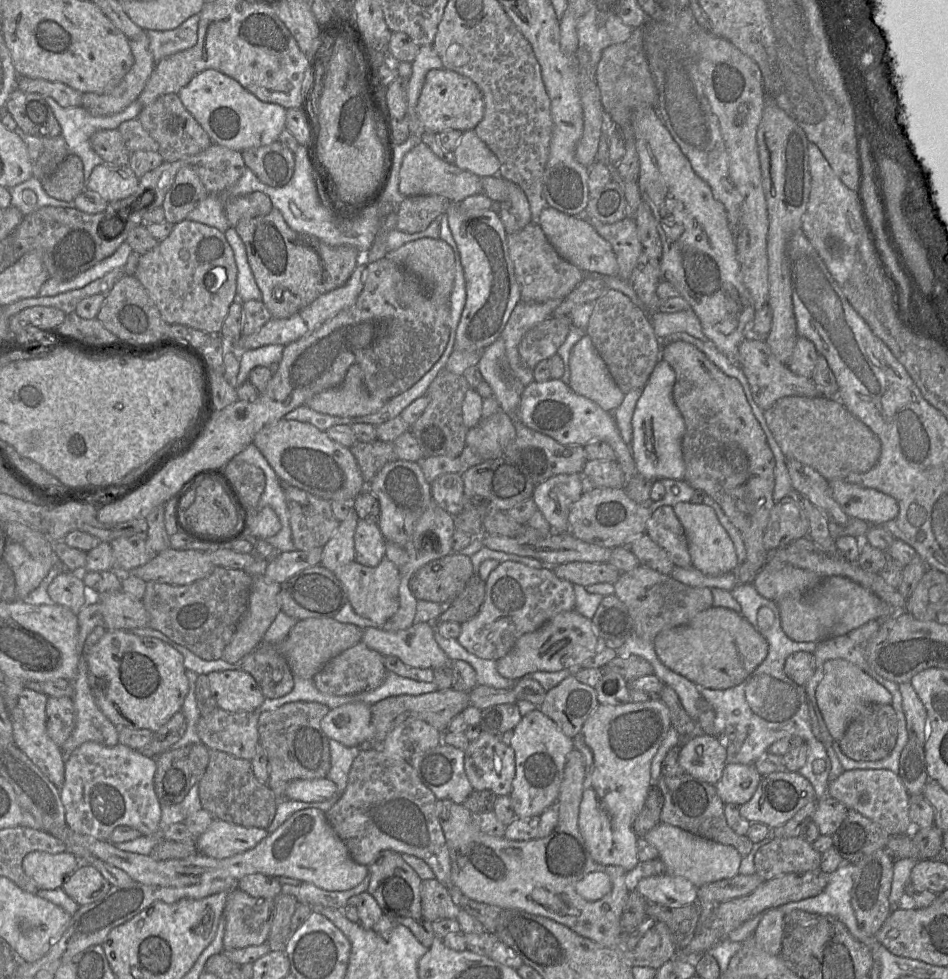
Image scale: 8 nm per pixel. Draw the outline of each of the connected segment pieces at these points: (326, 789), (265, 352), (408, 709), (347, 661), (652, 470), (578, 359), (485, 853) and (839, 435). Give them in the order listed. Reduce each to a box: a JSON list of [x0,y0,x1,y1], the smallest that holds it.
[[286,778,337,802],[234,344,284,388],[369,688,470,746],[312,641,387,696],[630,359,685,481],[569,334,625,414],[437,749,632,947],[763,396,881,481]]

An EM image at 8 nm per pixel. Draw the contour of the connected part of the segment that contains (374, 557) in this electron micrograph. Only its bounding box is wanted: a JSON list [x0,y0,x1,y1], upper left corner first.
[354,520,386,567]

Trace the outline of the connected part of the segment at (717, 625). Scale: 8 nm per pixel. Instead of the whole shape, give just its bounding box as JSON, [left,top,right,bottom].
[653,607,768,690]

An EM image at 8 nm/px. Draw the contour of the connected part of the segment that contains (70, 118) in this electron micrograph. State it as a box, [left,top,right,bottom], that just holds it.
[44,96,143,187]

